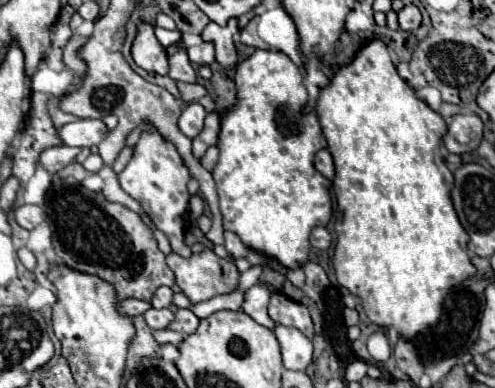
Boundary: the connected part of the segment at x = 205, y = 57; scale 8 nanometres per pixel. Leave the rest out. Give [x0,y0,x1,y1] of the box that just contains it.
[188,42,214,66]

